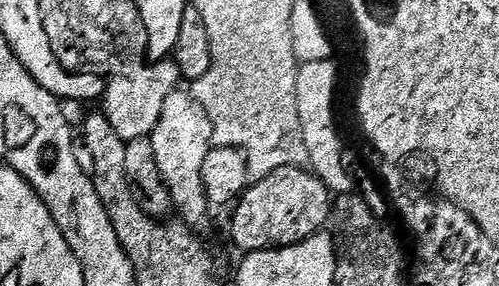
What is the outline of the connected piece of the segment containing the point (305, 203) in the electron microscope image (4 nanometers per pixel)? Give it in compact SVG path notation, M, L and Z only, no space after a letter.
M305 167L272 170L268 178L255 180L238 197L233 205L234 217L230 220L230 236L239 253L266 252L269 248L287 248L304 242L308 237L323 231L332 216L332 193L319 176Z

